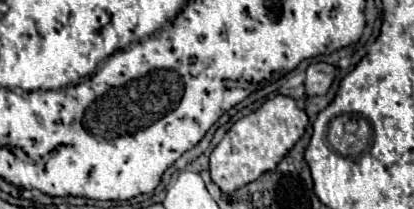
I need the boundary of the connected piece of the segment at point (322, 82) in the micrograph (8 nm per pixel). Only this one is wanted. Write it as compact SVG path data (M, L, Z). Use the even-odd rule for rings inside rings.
M315 63L309 65L307 77L305 77L305 91L307 95L325 95L333 83L335 67L327 63Z

